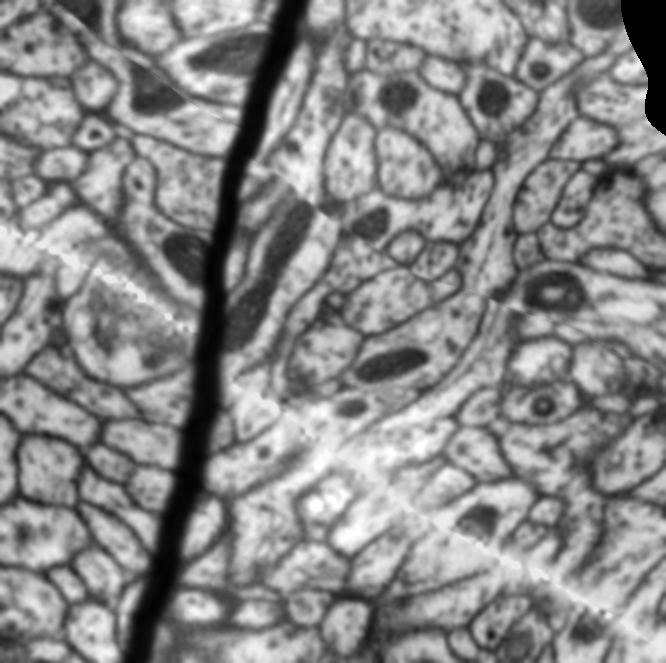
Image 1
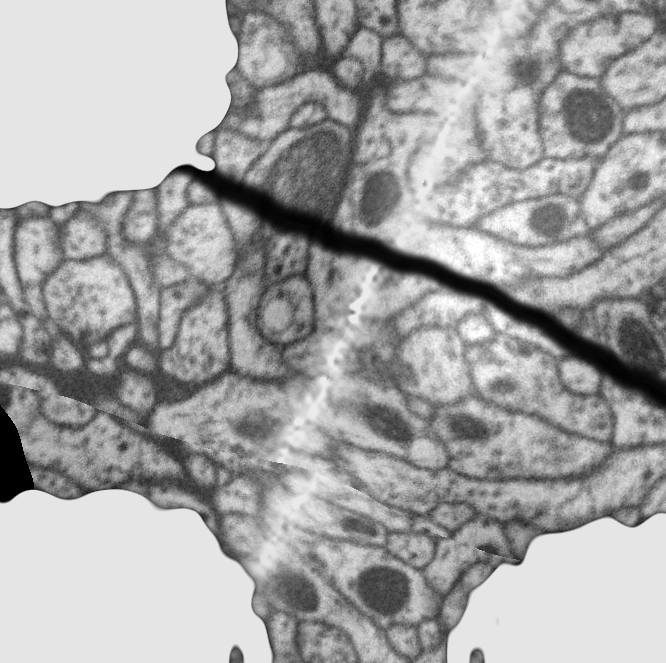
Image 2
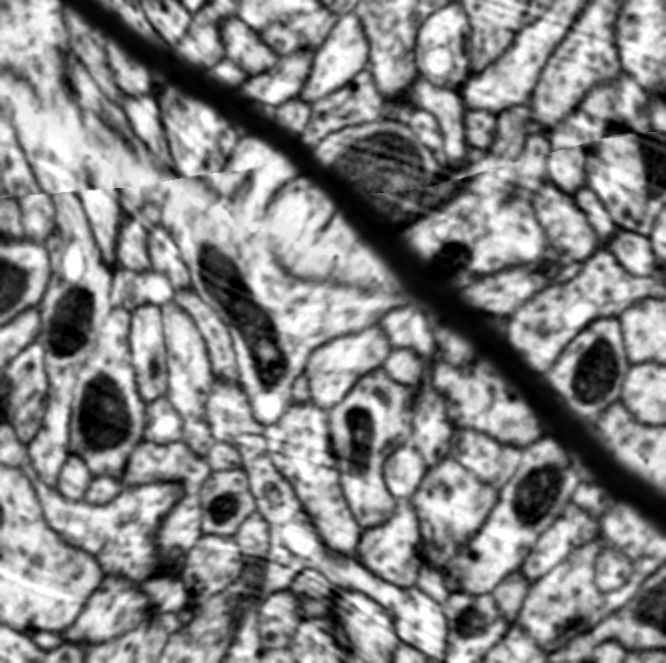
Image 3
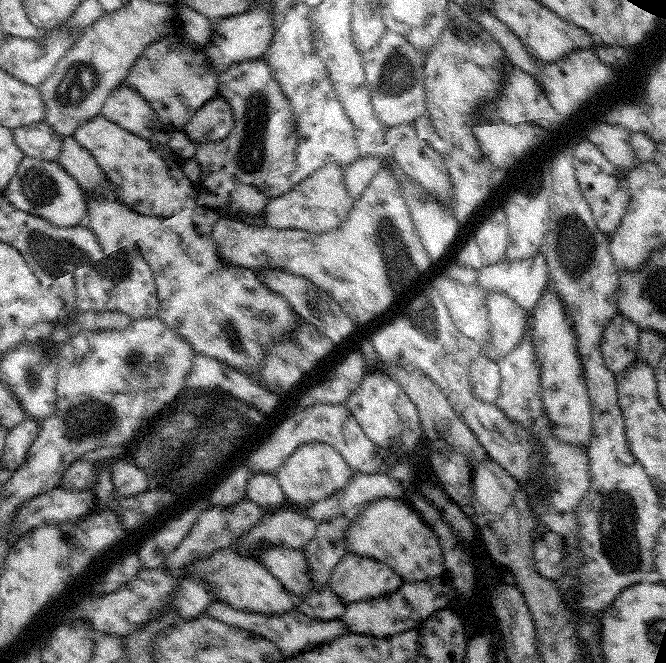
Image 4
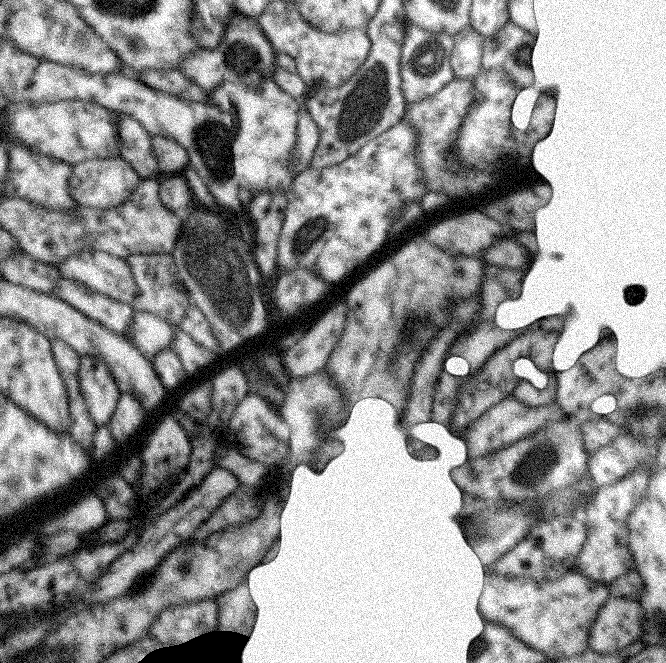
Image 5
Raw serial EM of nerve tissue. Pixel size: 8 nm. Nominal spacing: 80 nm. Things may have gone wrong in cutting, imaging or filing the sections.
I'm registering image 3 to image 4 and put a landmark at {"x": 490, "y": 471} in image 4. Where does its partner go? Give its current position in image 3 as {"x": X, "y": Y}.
{"x": 89, "y": 52}

